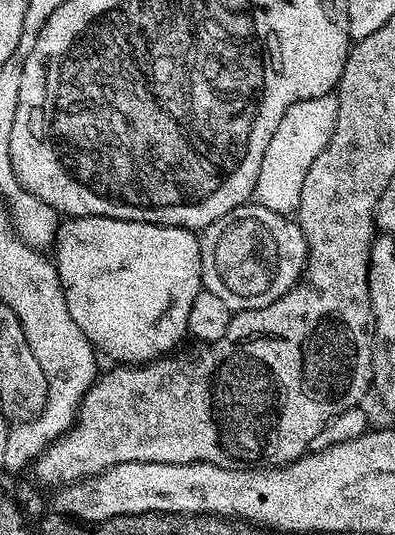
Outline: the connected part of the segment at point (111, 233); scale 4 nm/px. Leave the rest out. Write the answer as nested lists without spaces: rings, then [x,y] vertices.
[[[85,215],[79,219],[70,217],[59,222],[58,237],[52,248],[52,258],[57,266],[58,276],[64,289],[64,301],[68,301],[68,313],[72,313],[72,321],[76,321],[76,325],[80,325],[80,333],[84,333],[84,337],[88,337],[91,345],[103,356],[105,356],[104,354],[111,355],[114,361],[122,365],[150,363],[154,359],[171,354],[181,344],[178,342],[182,338],[184,340],[187,338],[188,312],[192,309],[192,301],[196,301],[198,292],[203,290],[202,262],[200,261],[198,240],[199,236],[188,227],[165,227],[159,223],[141,223],[140,221],[113,219],[99,215]]]

